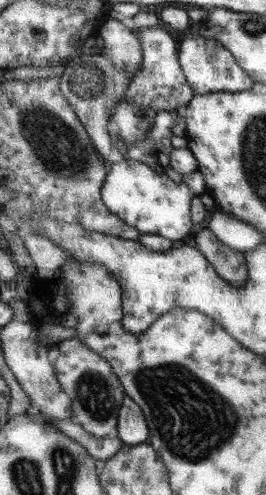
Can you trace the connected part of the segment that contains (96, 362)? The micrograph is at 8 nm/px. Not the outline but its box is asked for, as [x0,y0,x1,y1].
[54,336,125,438]

